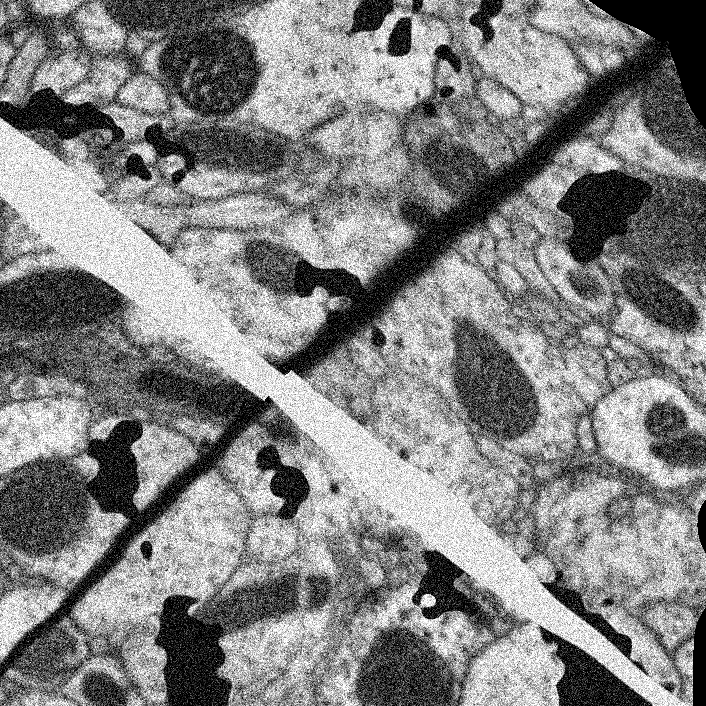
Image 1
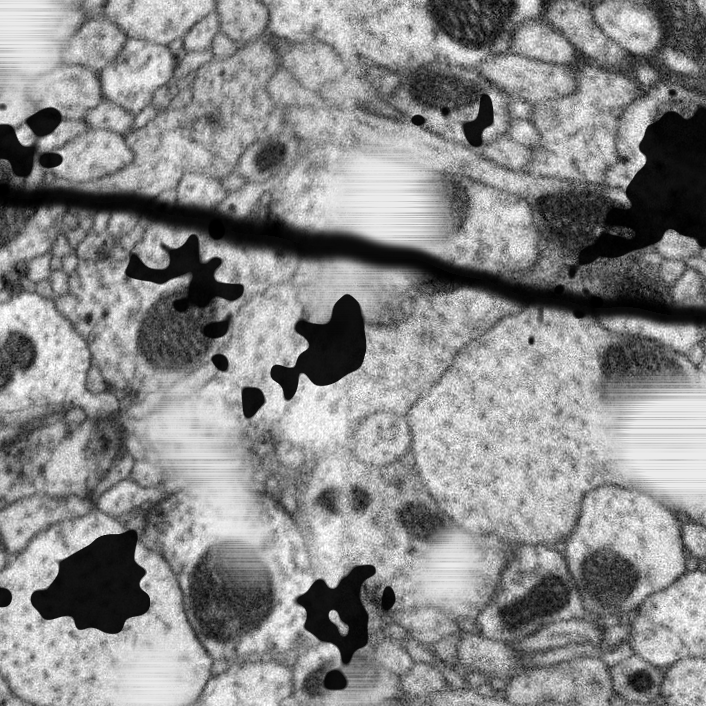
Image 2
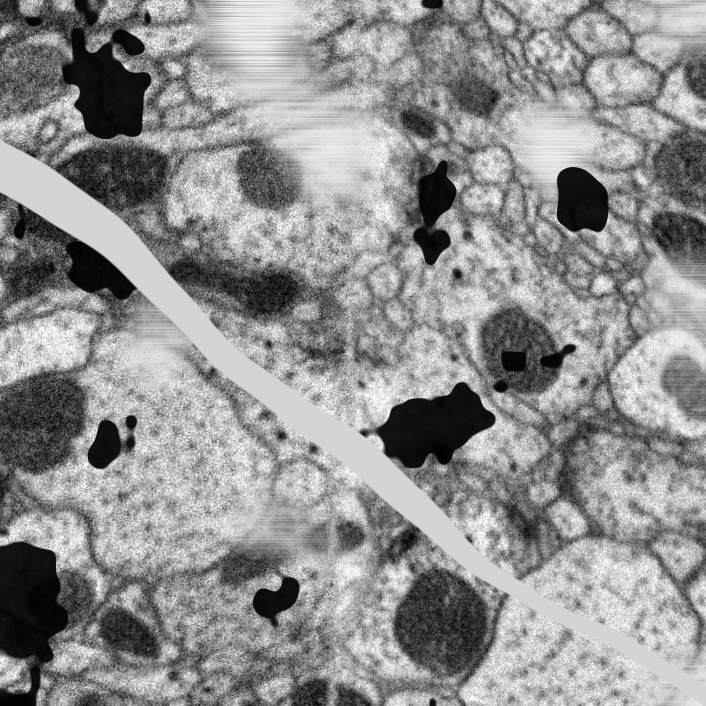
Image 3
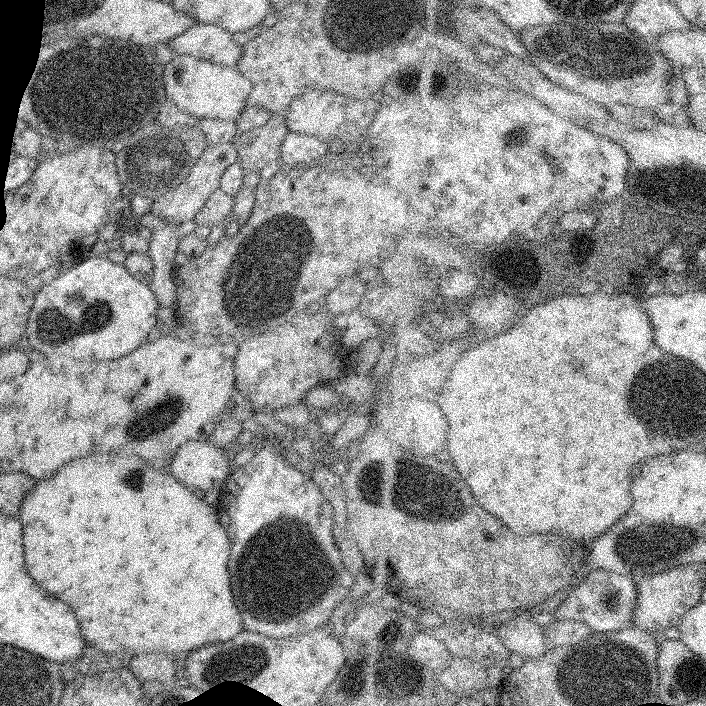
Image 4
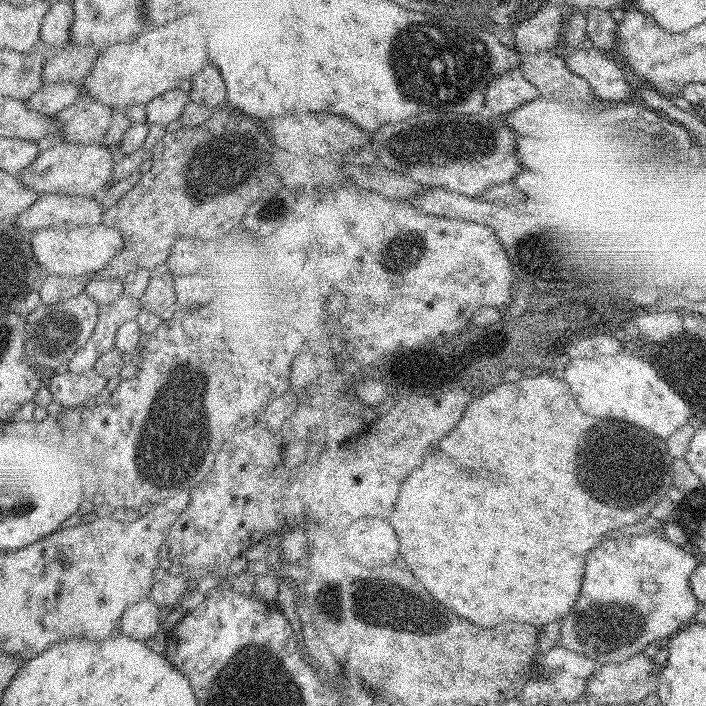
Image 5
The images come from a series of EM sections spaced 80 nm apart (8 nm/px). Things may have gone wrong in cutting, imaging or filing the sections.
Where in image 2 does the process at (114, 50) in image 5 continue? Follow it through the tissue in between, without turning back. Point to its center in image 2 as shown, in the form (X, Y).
(162, 0)

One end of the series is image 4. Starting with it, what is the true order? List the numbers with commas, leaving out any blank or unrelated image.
4, 5, 1, 3, 2

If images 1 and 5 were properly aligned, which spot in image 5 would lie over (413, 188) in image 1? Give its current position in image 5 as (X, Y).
(260, 188)

